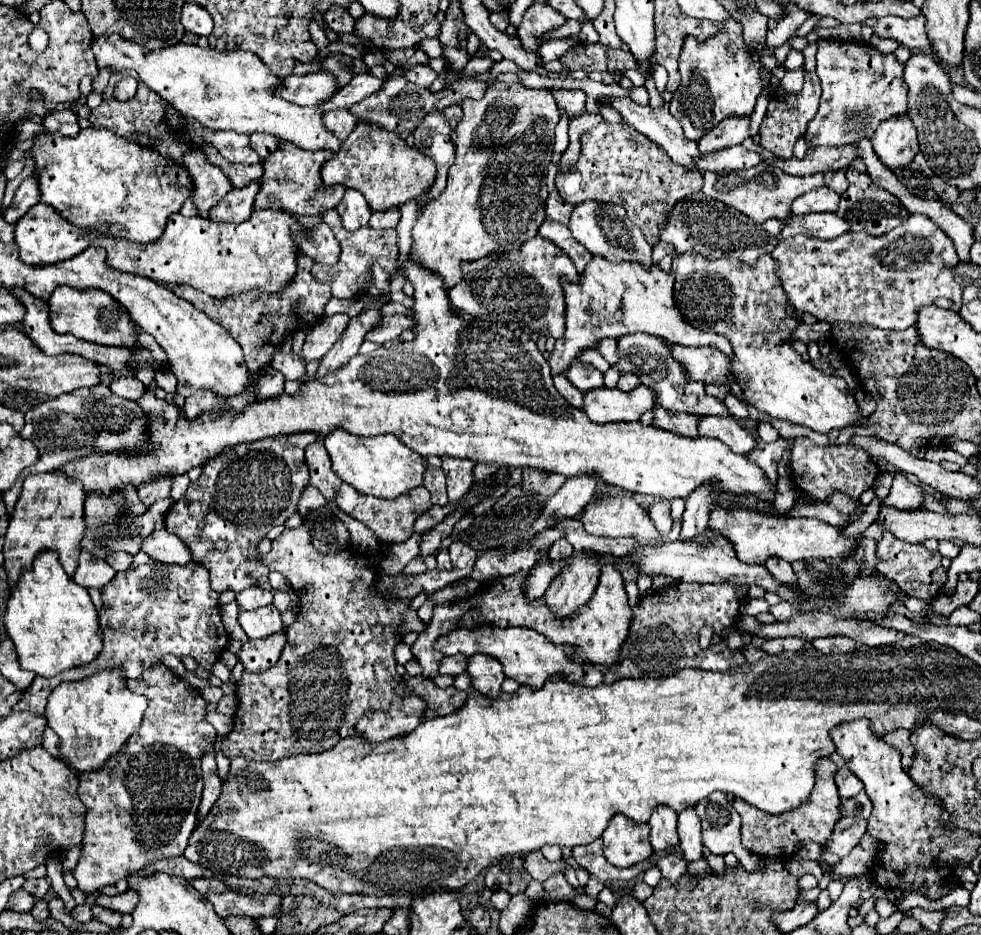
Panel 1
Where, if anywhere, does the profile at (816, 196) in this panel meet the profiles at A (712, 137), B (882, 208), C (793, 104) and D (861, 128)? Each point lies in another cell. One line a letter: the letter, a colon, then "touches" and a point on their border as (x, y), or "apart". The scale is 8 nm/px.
A: apart
B: touches (838, 203)
C: apart
D: apart

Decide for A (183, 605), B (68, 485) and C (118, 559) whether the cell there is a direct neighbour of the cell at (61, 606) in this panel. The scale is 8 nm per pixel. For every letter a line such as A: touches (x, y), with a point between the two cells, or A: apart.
A: touches (82, 663)
B: touches (34, 559)
C: apart

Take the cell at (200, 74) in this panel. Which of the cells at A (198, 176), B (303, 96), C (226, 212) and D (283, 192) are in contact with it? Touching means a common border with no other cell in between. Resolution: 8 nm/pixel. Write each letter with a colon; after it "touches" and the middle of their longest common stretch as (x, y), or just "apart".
A: apart
B: touches (287, 100)
C: apart
D: touches (308, 149)

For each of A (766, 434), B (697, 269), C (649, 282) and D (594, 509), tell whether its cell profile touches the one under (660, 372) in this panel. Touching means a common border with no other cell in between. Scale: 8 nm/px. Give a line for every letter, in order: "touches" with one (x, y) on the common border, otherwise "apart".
A: apart
B: touches (680, 365)
C: touches (640, 332)
D: apart

